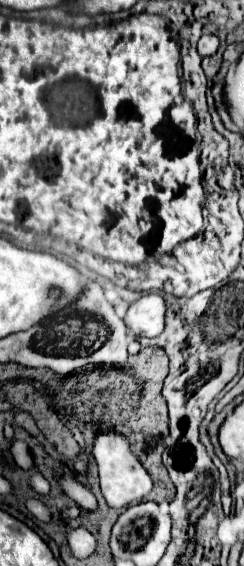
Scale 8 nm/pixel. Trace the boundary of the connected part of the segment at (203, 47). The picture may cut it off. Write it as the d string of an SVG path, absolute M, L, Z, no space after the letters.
M206 34L206 36L202 36L202 38L198 40L198 54L200 54L200 56L212 56L212 54L216 54L218 46L220 46L218 36Z

